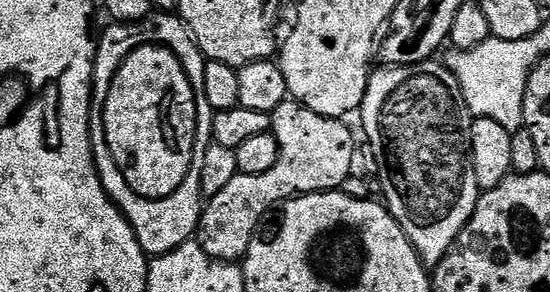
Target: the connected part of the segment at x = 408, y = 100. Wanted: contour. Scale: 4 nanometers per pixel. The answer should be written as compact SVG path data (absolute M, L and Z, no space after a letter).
M433 59L417 65L377 68L377 73L375 70L368 78L368 90L358 113L364 120L364 133L376 156L383 204L402 227L425 267L435 267L448 253L448 248L474 215L482 192L470 168L473 118L464 106L458 79L447 64L438 62Z

